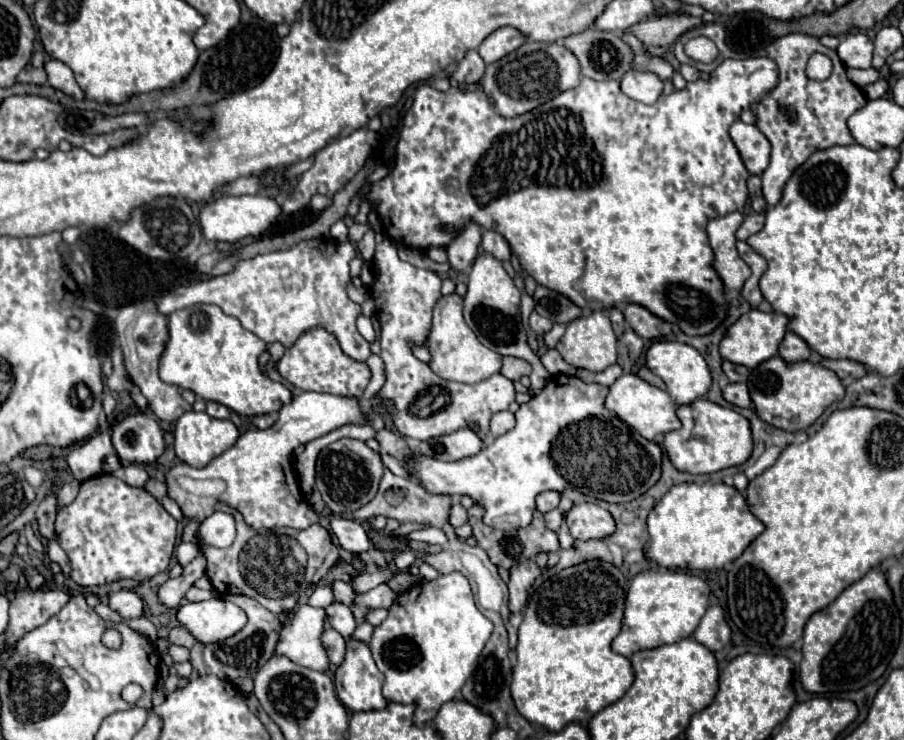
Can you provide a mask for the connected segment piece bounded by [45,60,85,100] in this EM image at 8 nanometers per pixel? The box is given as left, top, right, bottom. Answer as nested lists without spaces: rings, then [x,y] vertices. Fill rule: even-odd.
[[[47,60],[45,64],[45,72],[49,76],[49,84],[69,96],[73,96],[75,100],[83,100],[85,92],[79,88],[79,84],[75,82],[75,76],[71,72],[69,66],[65,66],[59,60]]]

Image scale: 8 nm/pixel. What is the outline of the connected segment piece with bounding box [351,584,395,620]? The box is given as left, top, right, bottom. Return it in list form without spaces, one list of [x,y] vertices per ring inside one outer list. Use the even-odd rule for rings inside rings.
[[[379,584],[375,588],[371,588],[369,592],[365,594],[357,594],[355,596],[355,606],[357,608],[351,608],[353,614],[363,620],[365,612],[367,610],[373,610],[373,608],[389,608],[395,600],[395,592],[387,586],[387,584]]]

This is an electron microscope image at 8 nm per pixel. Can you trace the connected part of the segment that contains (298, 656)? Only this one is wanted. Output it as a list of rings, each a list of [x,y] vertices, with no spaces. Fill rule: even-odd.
[[[303,604],[295,610],[289,624],[283,626],[279,634],[277,654],[287,656],[299,666],[313,668],[325,672],[329,668],[327,654],[323,652],[323,644],[319,644],[319,636],[323,634],[325,610]]]

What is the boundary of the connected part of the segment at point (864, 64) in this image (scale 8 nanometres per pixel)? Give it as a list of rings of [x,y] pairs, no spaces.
[[[863,32],[847,34],[841,40],[837,54],[843,60],[843,64],[849,68],[871,68],[873,42]]]

